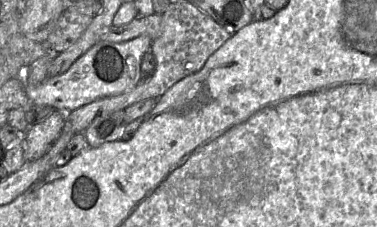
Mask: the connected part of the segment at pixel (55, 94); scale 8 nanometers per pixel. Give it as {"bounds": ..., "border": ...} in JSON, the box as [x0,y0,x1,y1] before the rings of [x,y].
{"bounds":[17,36,152,112],"border":[[[139,36],[124,42],[99,41],[80,56],[69,69],[55,77],[47,77],[38,85],[27,82],[27,69],[21,69],[17,77],[24,84],[29,101],[68,112],[101,98],[126,93],[142,81],[141,61],[151,49],[152,39]]]}

